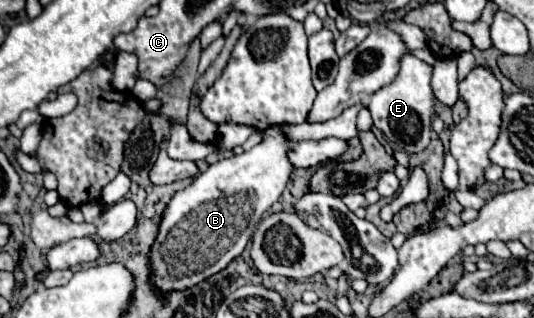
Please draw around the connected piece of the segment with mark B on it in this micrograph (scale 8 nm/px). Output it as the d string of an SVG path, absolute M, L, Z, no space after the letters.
M274 125L260 131L262 141L256 147L242 155L212 163L192 185L172 197L150 251L150 261L154 265L152 281L162 293L196 285L222 271L238 253L242 253L256 223L284 193L290 173L294 171L286 155L294 143L284 135L284 127L286 125Z

